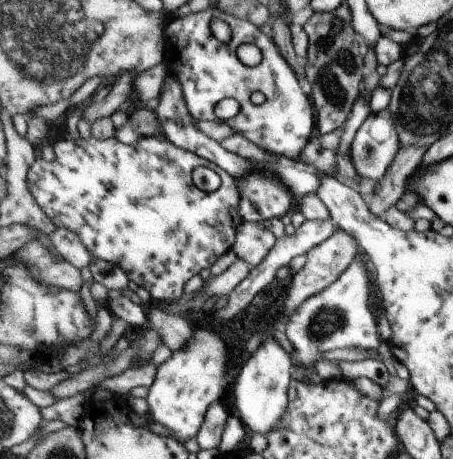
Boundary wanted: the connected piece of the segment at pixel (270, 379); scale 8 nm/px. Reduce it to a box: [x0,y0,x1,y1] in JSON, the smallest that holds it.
[231,329,295,436]

